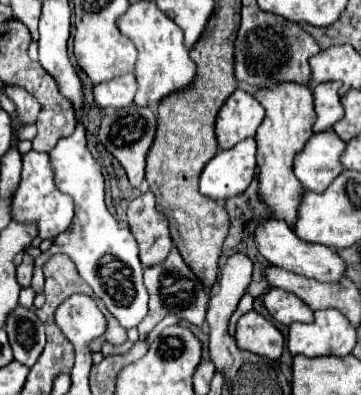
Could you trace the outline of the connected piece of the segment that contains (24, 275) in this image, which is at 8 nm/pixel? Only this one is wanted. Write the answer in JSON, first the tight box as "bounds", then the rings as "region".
{"bounds":[18,254,34,286],"region":[[[24,254],[24,260],[22,260],[22,264],[18,266],[18,282],[20,282],[20,286],[30,286],[30,280],[32,280],[32,266],[34,266],[34,258],[32,256],[28,256],[28,254]]]}

